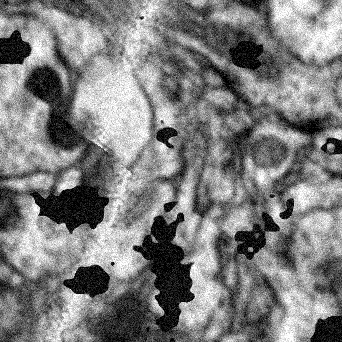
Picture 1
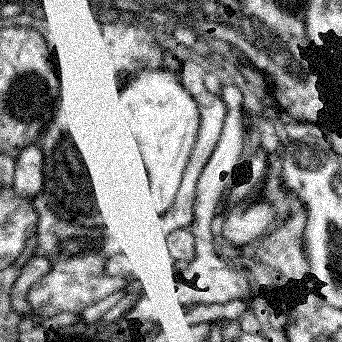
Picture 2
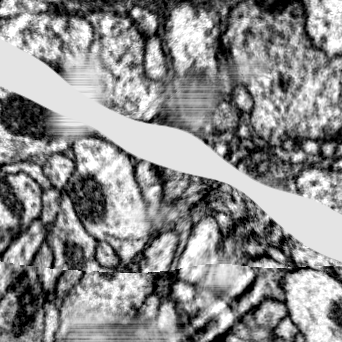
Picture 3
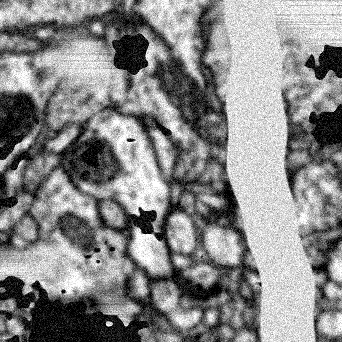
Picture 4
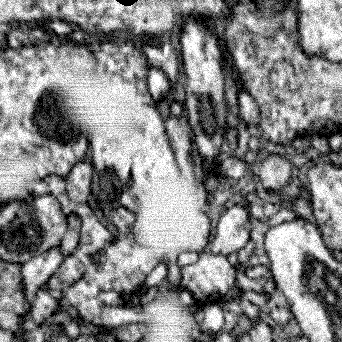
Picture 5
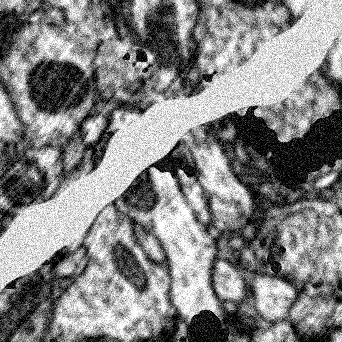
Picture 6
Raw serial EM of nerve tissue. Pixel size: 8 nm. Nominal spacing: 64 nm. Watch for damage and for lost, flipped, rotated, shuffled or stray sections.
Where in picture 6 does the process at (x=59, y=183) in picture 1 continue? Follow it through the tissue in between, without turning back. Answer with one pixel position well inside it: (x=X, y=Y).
(x=92, y=128)

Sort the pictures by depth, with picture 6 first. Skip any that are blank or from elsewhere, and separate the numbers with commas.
6, 4, 3, 5, 2, 1

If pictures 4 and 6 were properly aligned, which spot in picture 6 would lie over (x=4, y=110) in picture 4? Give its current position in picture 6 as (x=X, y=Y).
(x=57, y=79)

